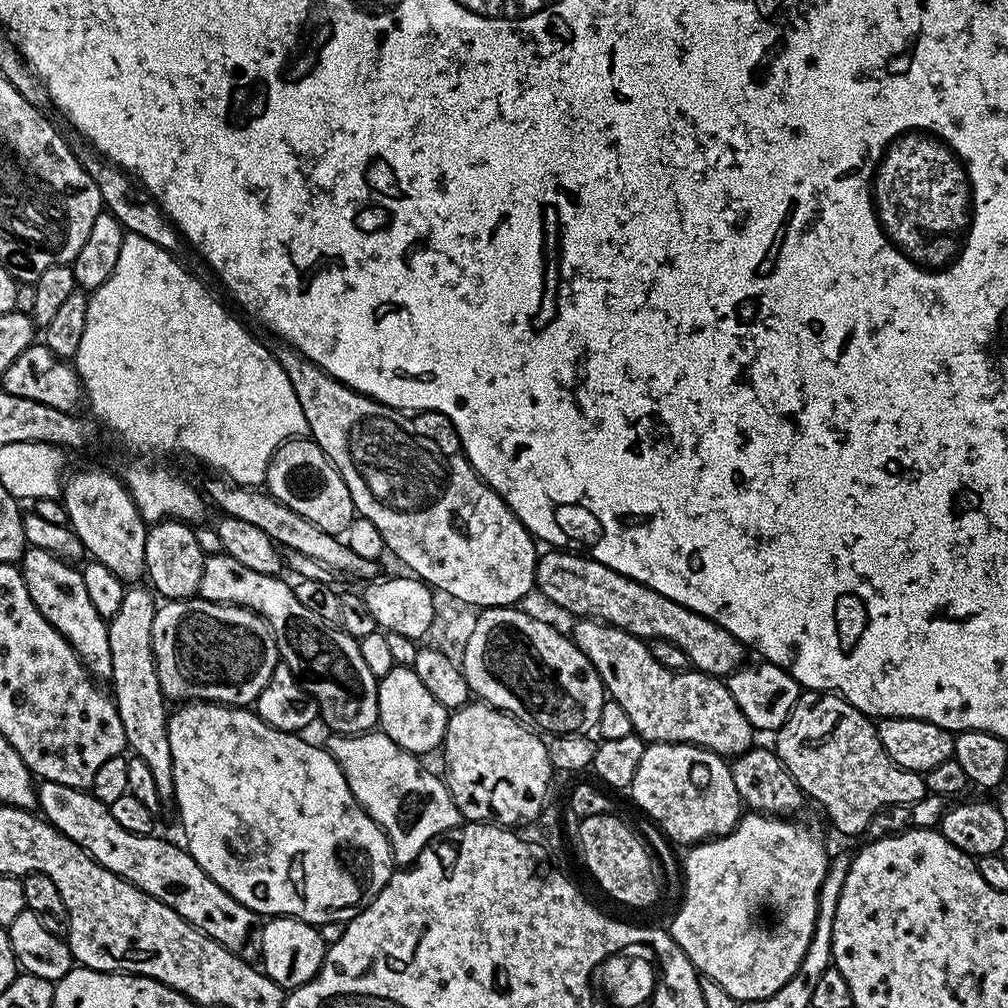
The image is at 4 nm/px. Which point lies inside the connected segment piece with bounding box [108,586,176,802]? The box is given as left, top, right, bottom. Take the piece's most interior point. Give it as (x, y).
(140, 701)

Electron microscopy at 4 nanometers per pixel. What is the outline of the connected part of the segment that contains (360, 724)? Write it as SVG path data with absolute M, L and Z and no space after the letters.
M222 551L205 555L198 596L219 604L237 604L268 621L276 639L280 663L290 666L296 681L316 700L320 707L319 719L322 724L324 720L329 733L361 736L363 732L373 731L380 723L378 678L370 674L362 658L360 641L302 606L295 587L280 579L279 575L258 574L258 570L242 566L238 558L230 558Z

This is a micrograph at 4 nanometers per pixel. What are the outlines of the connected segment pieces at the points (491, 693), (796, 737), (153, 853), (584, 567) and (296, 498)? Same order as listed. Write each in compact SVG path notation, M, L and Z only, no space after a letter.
M520 606L486 608L477 615L474 634L470 634L470 642L466 642L466 654L462 661L464 677L473 697L541 733L591 733L598 722L598 714L602 714L606 699L604 683L600 681L598 670L590 658L578 650L571 635L564 633L563 636L554 625L522 609Z
M811 690L805 691L800 697L800 701L794 706L794 710L790 714L790 718L786 718L786 722L780 727L779 732L775 733L774 751L776 757L786 766L786 770L794 778L794 782L798 782L798 786L804 792L805 797L809 801L812 800L816 804L821 804L824 807L824 812L828 815L828 820L841 832L844 836L856 836L859 832L867 833L873 820L877 819L878 814L883 808L888 808L891 804L904 804L903 806L911 806L916 804L926 795L924 786L924 777L919 772L911 772L905 768L900 768L886 754L886 750L882 746L882 742L876 733L875 723L863 712L859 712L854 705L846 702L841 696L835 694L817 694Z
M40 780L36 790L36 802L45 820L52 824L70 842L78 842L88 856L93 856L106 870L118 874L126 882L138 886L146 894L158 898L174 914L186 918L202 934L214 938L235 956L252 962L257 959L258 948L254 937L258 932L258 917L242 902L230 898L198 862L188 853L187 847L171 844L160 834L143 836L130 834L130 830L118 826L114 814L91 791L62 786L62 782Z
M572 550L544 551L539 553L536 562L535 591L541 592L550 603L557 604L562 611L569 612L572 618L600 620L604 624L639 636L645 642L674 642L674 646L680 647L686 653L686 658L690 658L692 668L706 673L707 676L727 678L745 663L744 644L714 621L650 590L637 580L610 570L610 566L602 566L602 562L593 560L591 555L575 556Z
M310 438L288 440L270 458L268 473L264 479L266 491L278 502L290 506L294 514L314 522L318 530L326 530L331 536L347 533L352 517L357 515L350 490L342 482L342 474L326 458L326 454Z

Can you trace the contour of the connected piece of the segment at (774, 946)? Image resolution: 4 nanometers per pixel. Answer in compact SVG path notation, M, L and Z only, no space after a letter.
M749 811L747 814L741 815L733 832L725 836L718 836L714 840L705 840L691 845L685 851L688 853L682 856L684 901L681 902L680 909L677 910L676 917L672 920L670 935L676 945L688 955L690 962L701 976L714 978L714 982L718 982L718 986L722 986L722 990L726 990L726 994L730 994L735 1000L741 1002L770 998L775 992L782 990L782 986L786 986L786 982L790 982L790 978L794 978L794 974L810 946L810 938L814 934L816 915L818 914L818 894L828 873L830 852L824 849L823 842L810 829L799 828L798 825L792 823L796 822L779 816L766 816L763 812Z

